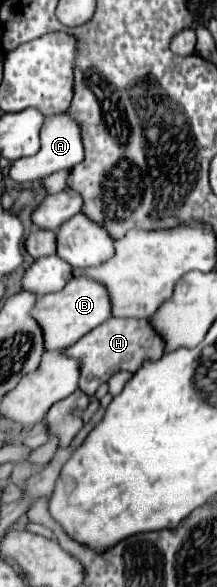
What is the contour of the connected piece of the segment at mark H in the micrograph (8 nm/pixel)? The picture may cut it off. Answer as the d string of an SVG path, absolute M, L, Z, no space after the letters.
M110 318L108 322L104 322L104 324L96 326L94 330L90 330L76 344L66 348L64 354L72 356L80 362L78 388L84 394L94 396L98 386L102 382L106 382L112 374L116 374L120 370L136 372L142 366L142 362L158 360L164 354L164 342L152 330L148 318L142 318L142 320L136 320L136 318Z

